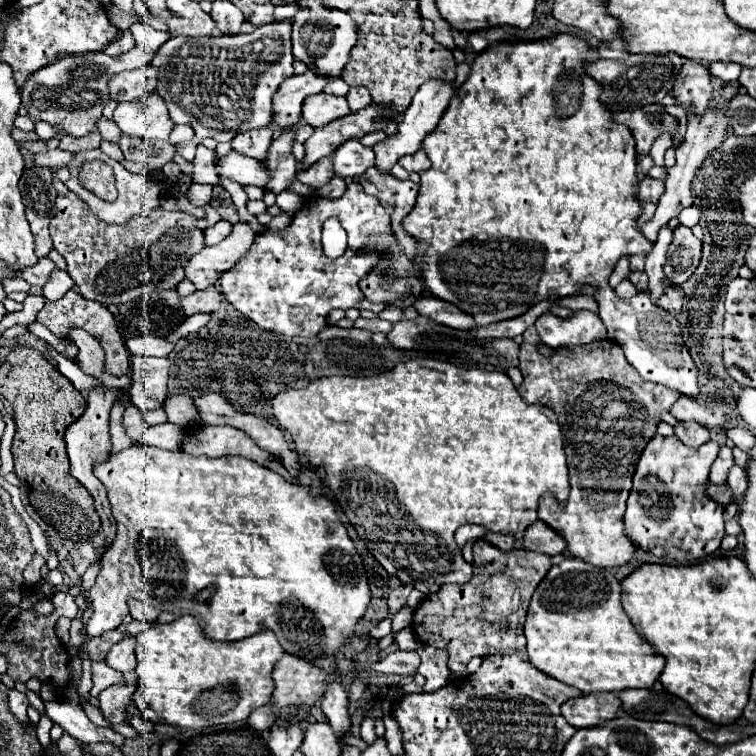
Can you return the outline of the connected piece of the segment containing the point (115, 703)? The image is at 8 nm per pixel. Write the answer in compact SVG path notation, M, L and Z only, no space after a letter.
M124 682L124 684L116 684L116 686L110 686L100 692L100 696L98 696L100 710L106 714L106 720L110 724L126 722L128 704L132 702L134 690L136 690L134 682Z

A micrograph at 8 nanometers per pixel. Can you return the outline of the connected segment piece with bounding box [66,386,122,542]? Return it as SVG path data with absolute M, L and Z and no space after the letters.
M90 388L88 390L88 406L86 406L86 412L66 430L66 446L68 446L68 456L70 456L70 474L92 494L94 498L94 506L96 506L96 512L100 514L100 520L102 520L102 530L104 530L104 536L108 542L112 542L112 538L116 536L116 520L110 512L110 502L108 502L108 494L106 494L106 488L104 484L94 476L94 466L96 464L102 464L108 454L110 454L110 434L108 434L108 416L110 416L110 408L112 404L120 398L122 390L116 390L116 388Z

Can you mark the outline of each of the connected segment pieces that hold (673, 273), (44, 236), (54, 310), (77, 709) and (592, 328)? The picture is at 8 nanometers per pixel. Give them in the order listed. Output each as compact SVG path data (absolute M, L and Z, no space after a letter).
M680 224L674 230L674 238L668 248L668 260L664 266L666 278L674 286L680 286L694 274L694 270L700 264L700 256L702 256L702 242L692 234L690 228Z
M32 168L22 174L18 186L26 206L26 220L34 234L34 252L38 258L46 258L52 250L48 224L54 216L54 202L58 196L52 188L52 172L48 168Z
M70 290L62 300L58 302L46 302L44 308L38 312L38 318L36 322L44 324L46 328L50 328L58 338L64 338L68 340L68 326L78 326L82 330L86 330L88 334L92 336L98 336L100 340L100 346L104 348L106 352L106 370L114 376L124 376L128 374L128 352L126 352L126 346L118 334L118 328L116 328L116 320L114 316L108 312L106 306L98 304L98 302L88 302L86 298L82 298L76 290Z
M54 700L54 702L44 702L44 714L58 724L66 734L70 734L72 738L80 740L82 744L94 744L94 742L110 742L116 748L122 746L122 738L118 732L110 730L110 728L100 728L94 726L84 708L78 704L70 704L66 700Z
M576 312L570 320L558 320L552 314L540 316L536 320L536 330L540 340L550 346L570 346L570 344L592 344L598 340L606 340L606 328L602 328L602 320L594 312Z

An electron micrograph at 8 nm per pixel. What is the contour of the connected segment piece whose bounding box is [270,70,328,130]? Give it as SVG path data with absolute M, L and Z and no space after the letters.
M306 72L302 76L290 76L282 82L282 88L278 86L278 92L272 98L274 104L274 116L270 122L270 128L288 130L300 124L302 120L302 102L304 98L318 94L328 84L326 78L316 76L314 72Z

